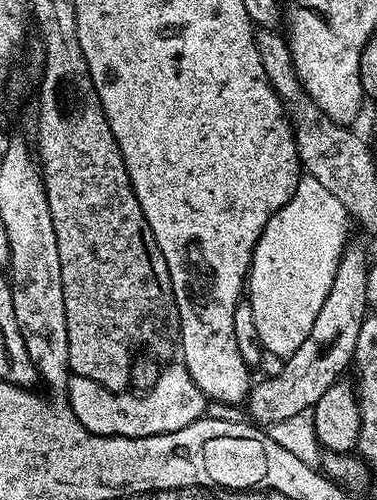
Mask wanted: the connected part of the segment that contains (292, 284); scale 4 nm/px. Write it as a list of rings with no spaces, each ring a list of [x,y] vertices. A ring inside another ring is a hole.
[[[301,177],[294,196],[266,224],[262,236],[252,253],[252,266],[248,270],[246,300],[254,316],[254,328],[258,328],[260,342],[265,350],[277,353],[282,358],[289,358],[298,352],[298,344],[310,336],[314,320],[318,320],[318,308],[334,284],[334,274],[338,272],[338,260],[344,255],[344,247],[349,245],[348,226],[350,219],[346,208],[329,192],[322,188],[318,180]]]

